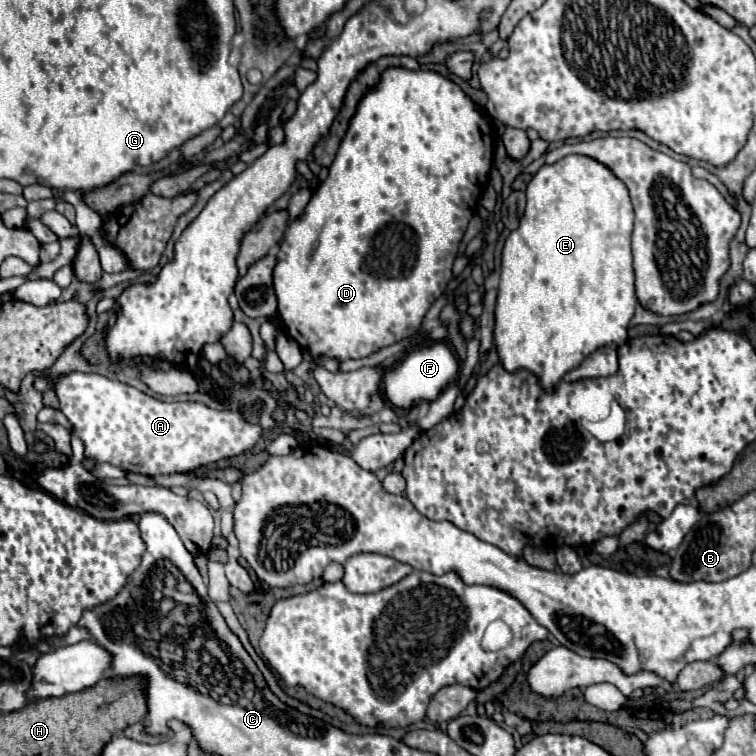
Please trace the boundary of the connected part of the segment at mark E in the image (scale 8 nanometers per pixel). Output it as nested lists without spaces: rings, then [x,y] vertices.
[[[566,155],[564,159],[542,165],[532,181],[526,187],[526,209],[520,219],[520,225],[516,231],[512,231],[504,243],[502,249],[502,273],[500,273],[500,285],[498,285],[498,301],[496,301],[496,325],[494,325],[494,341],[500,355],[502,365],[508,371],[516,369],[528,369],[534,375],[538,375],[544,389],[552,389],[566,371],[572,371],[582,363],[586,355],[596,351],[598,347],[620,347],[628,337],[628,321],[634,315],[634,309],[638,305],[638,297],[634,291],[634,269],[632,269],[632,251],[630,251],[630,237],[632,237],[632,223],[634,223],[634,211],[630,203],[630,195],[626,185],[600,161],[586,157],[586,155]]]

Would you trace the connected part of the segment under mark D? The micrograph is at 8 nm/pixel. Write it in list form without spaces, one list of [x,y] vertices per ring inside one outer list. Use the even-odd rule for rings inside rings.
[[[404,67],[384,69],[380,75],[380,81],[372,89],[368,89],[364,93],[364,97],[360,99],[356,113],[350,119],[348,131],[340,143],[340,149],[336,153],[336,159],[330,165],[328,177],[314,191],[304,213],[288,225],[288,231],[280,245],[278,265],[274,269],[274,289],[278,295],[278,315],[282,317],[288,335],[310,357],[328,355],[328,357],[336,357],[340,361],[368,357],[382,347],[388,347],[400,339],[410,337],[422,325],[426,311],[444,293],[446,285],[452,279],[452,263],[456,259],[460,241],[466,233],[468,221],[474,213],[482,187],[486,185],[488,173],[492,169],[492,157],[494,157],[492,125],[488,123],[486,115],[480,109],[476,109],[476,103],[460,89],[458,83],[454,83],[452,79],[448,79],[436,71],[426,71],[426,69],[416,69],[416,71],[404,69]]]

